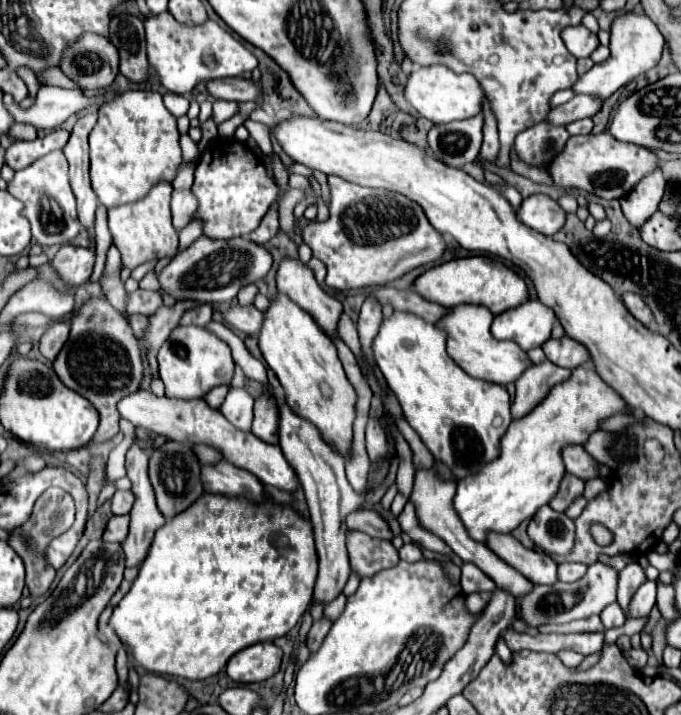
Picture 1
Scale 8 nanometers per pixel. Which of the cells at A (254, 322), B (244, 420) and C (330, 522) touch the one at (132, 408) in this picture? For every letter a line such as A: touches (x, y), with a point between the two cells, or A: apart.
A: apart
B: touches (231, 423)
C: touches (289, 464)

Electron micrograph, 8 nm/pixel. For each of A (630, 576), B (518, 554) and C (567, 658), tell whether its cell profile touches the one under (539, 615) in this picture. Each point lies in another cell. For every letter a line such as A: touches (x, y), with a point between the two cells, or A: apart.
A: touches (616, 586)
B: touches (546, 584)
C: apart

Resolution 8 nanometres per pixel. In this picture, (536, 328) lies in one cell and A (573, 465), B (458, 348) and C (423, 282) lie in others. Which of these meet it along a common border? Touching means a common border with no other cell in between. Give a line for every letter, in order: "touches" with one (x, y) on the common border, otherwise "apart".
A: apart
B: touches (505, 339)
C: touches (513, 307)

